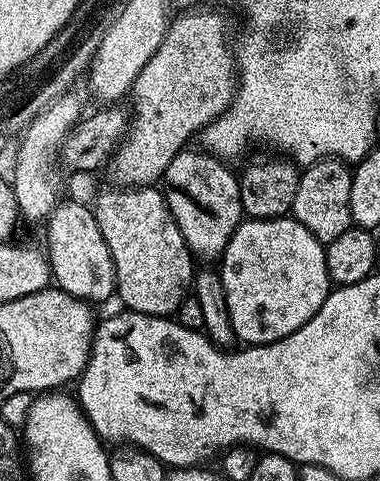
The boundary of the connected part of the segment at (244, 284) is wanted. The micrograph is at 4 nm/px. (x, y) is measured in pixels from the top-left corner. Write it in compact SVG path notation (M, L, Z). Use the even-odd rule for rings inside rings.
M293 216L282 218L247 218L239 223L229 244L221 255L221 273L225 284L225 304L229 304L229 320L240 343L264 346L281 340L301 324L305 324L325 304L333 283L327 271L327 252L324 243L318 242Z

